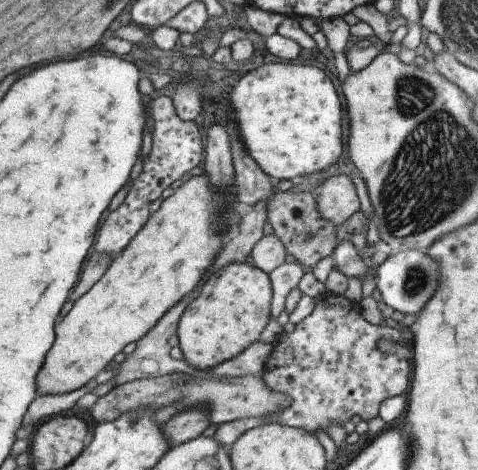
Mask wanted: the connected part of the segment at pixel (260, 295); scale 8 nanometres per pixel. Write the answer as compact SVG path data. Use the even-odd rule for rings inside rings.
M245 262L227 264L208 275L200 292L187 304L176 325L178 348L181 350L182 359L193 369L208 371L235 357L258 339L269 318L270 299L268 274Z

